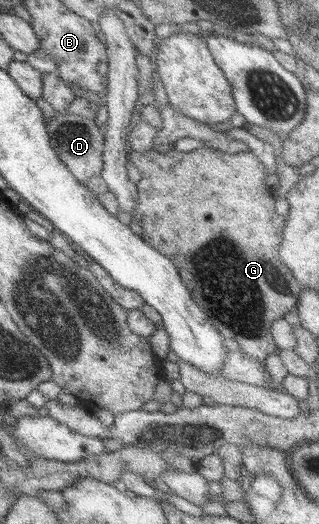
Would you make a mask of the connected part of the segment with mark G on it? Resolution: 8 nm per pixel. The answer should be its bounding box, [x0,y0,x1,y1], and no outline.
[129,148,302,366]

